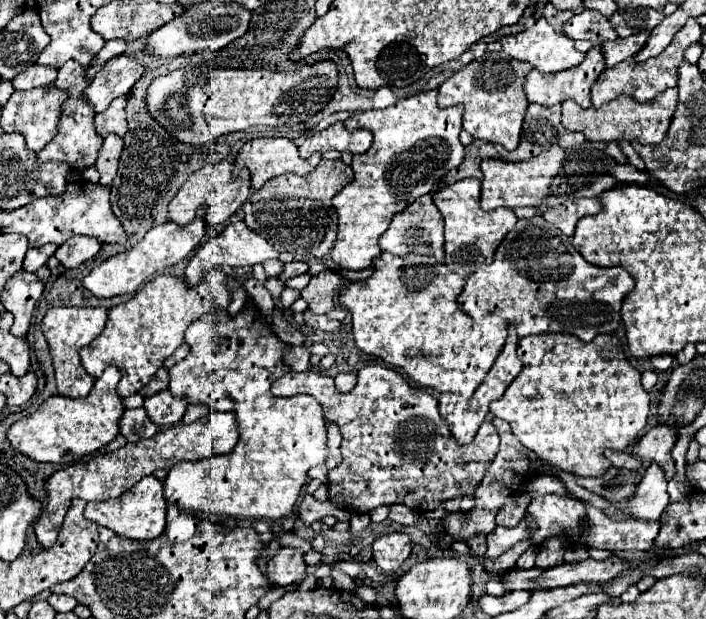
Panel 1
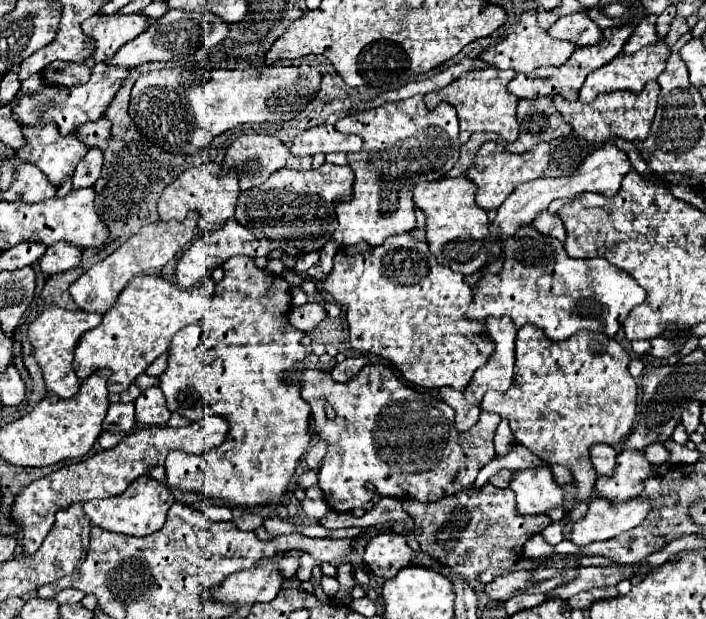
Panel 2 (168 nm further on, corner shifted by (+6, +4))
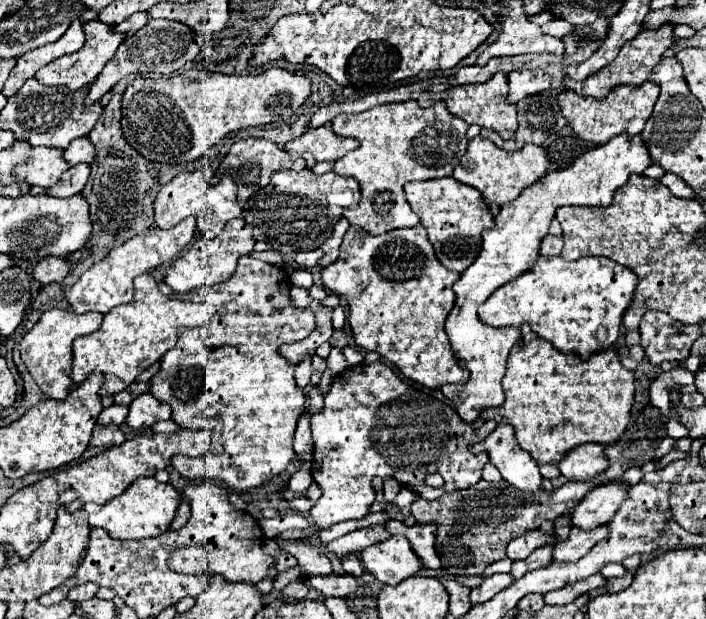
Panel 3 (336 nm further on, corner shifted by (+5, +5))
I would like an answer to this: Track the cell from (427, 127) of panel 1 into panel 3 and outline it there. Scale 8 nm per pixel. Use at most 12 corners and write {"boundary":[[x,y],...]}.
{"boundary":[[415,100],[333,118],[361,142],[333,172],[373,236],[419,224],[403,184],[451,176],[467,122]]}

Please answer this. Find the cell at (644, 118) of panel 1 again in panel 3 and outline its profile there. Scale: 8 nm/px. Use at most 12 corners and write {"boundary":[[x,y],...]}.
{"boundary":[[615,86],[603,100],[563,90],[569,126],[585,142],[639,134],[659,86]]}

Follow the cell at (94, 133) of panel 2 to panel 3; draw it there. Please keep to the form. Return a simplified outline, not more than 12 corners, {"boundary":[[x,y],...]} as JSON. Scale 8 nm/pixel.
{"boundary":[[89,136],[77,138],[63,156],[71,166],[91,164],[95,146]]}

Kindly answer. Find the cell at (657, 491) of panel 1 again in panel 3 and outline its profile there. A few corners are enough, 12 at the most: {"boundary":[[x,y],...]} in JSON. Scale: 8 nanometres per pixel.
{"boundary":[[571,526],[553,546],[553,560],[575,562],[607,538],[609,526]]}

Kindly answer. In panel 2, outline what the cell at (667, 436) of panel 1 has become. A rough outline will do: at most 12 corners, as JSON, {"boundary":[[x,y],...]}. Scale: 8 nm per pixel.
{"boundary":[[642,451],[618,455],[610,479],[596,479],[596,495],[630,501],[648,475],[664,475],[672,465],[652,469]]}

